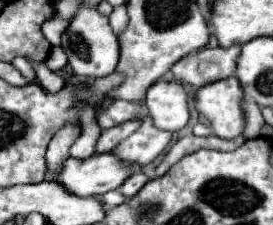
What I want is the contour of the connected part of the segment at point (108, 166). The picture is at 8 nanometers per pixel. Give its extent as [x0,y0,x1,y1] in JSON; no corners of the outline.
[54,154,134,196]

